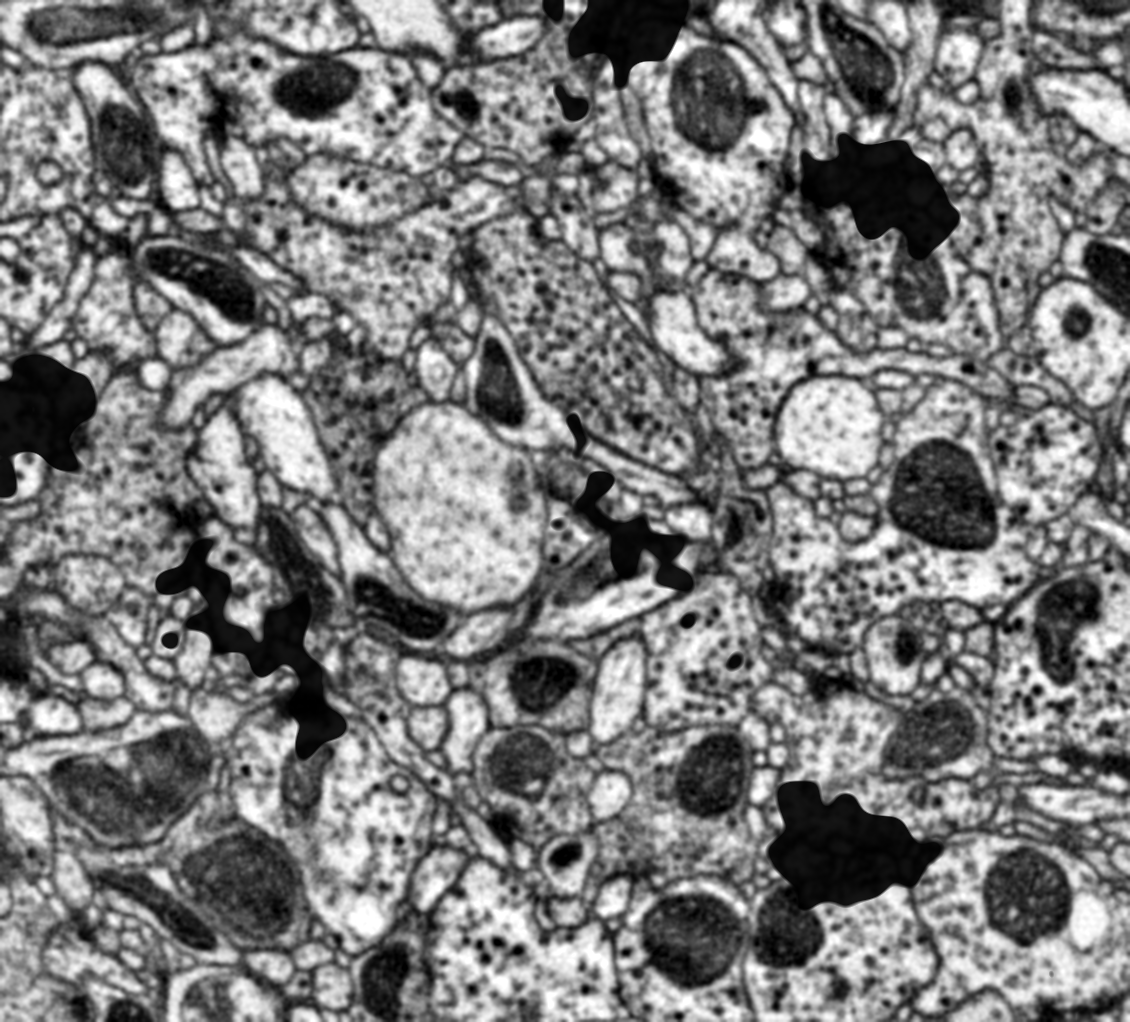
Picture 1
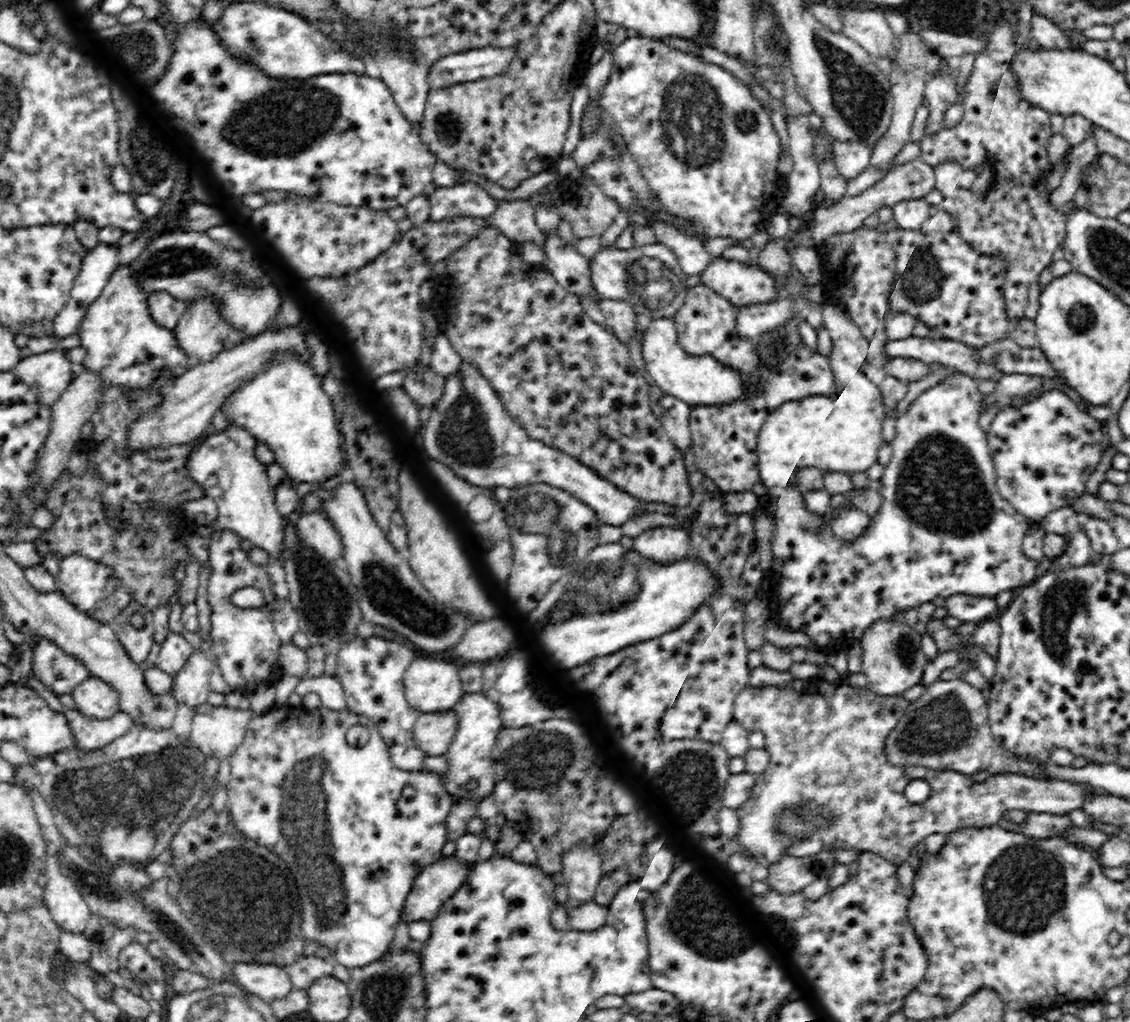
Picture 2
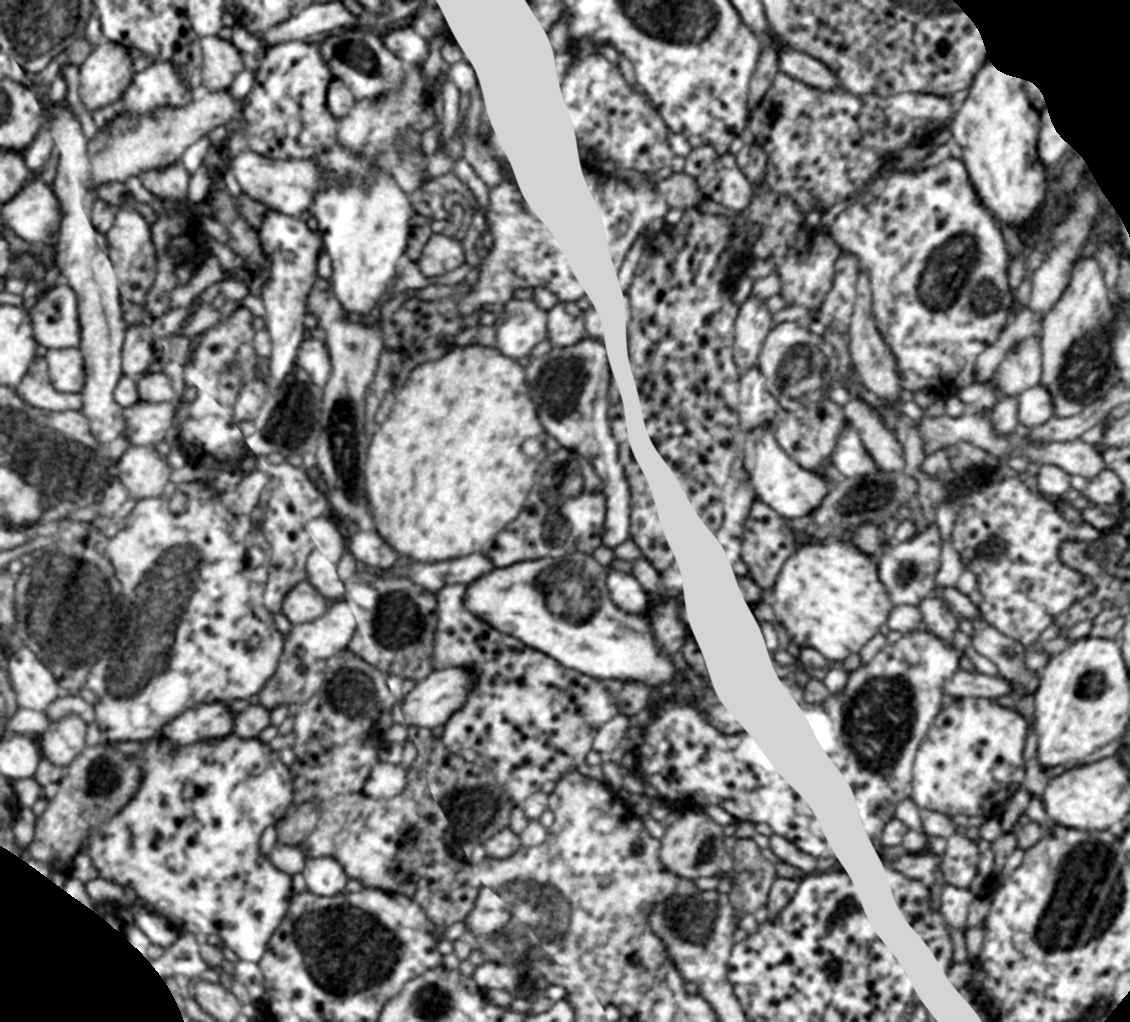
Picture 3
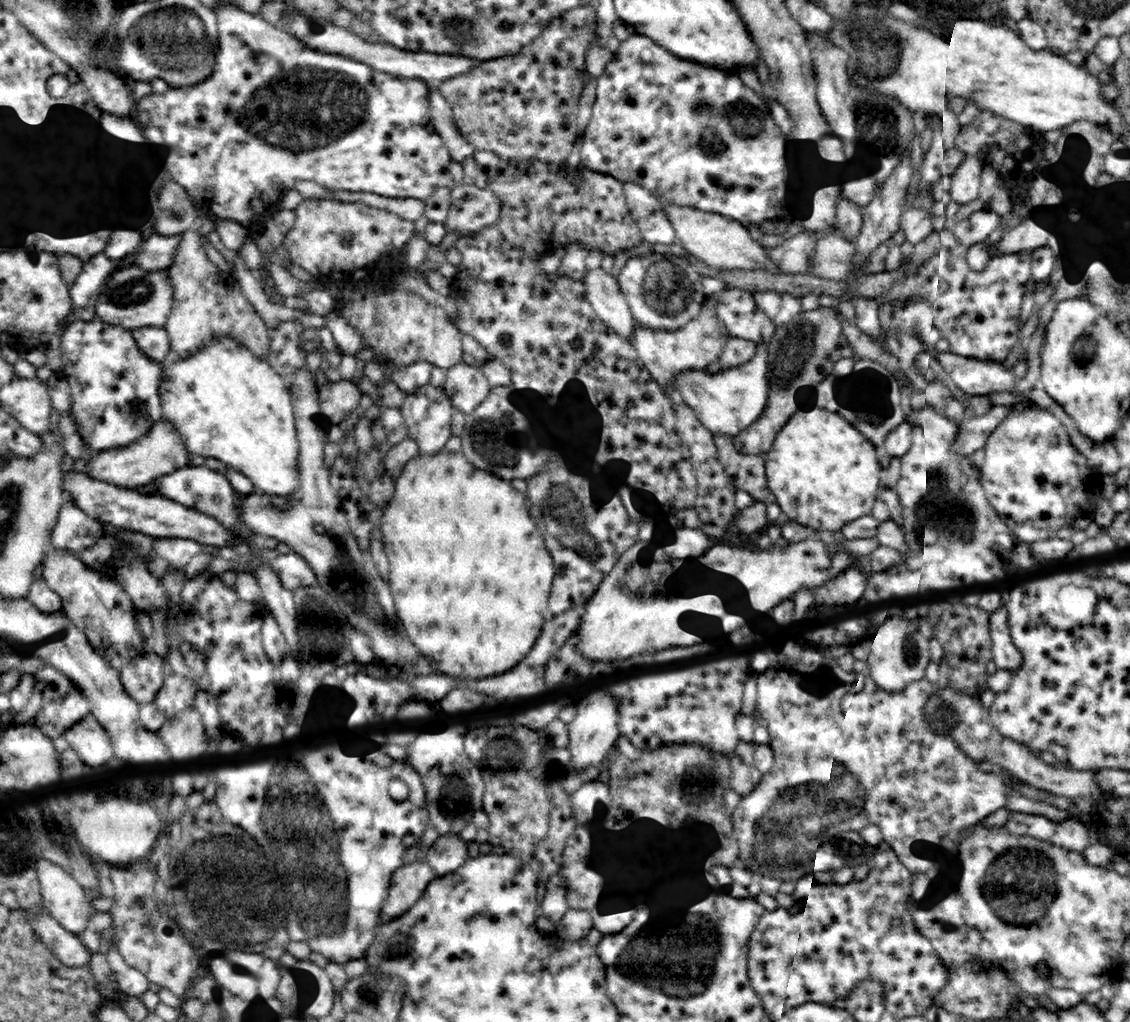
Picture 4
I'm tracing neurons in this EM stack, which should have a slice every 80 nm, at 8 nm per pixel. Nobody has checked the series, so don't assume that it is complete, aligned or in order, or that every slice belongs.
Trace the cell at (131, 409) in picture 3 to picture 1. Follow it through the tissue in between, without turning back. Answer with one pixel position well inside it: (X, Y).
(192, 662)

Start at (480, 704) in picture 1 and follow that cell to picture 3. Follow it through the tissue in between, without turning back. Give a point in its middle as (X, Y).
(302, 665)

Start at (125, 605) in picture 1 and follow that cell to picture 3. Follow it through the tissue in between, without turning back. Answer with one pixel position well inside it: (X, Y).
(143, 346)

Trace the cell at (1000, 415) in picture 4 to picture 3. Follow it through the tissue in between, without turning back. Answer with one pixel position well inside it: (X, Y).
(962, 685)

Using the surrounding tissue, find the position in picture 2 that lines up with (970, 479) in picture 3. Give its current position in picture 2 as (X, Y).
(845, 269)

